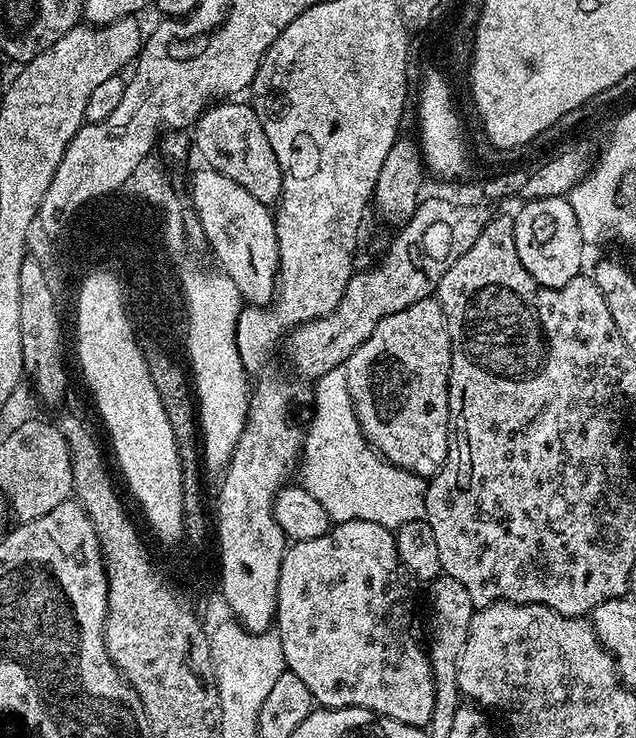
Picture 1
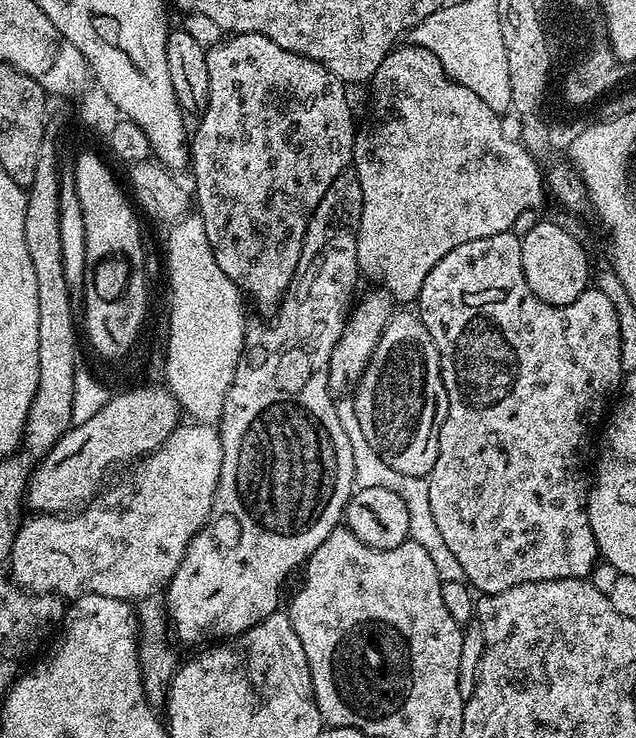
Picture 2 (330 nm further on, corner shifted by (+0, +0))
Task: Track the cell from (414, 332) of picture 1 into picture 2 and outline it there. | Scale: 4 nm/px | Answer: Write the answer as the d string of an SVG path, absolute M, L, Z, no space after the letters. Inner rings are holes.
M397 311L388 320L364 373L354 386L354 399L358 426L362 426L366 442L374 446L374 454L378 454L378 458L382 458L386 466L398 470L398 474L427 477L440 453L438 434L446 418L448 395L440 373L440 355L426 326L415 311Z

